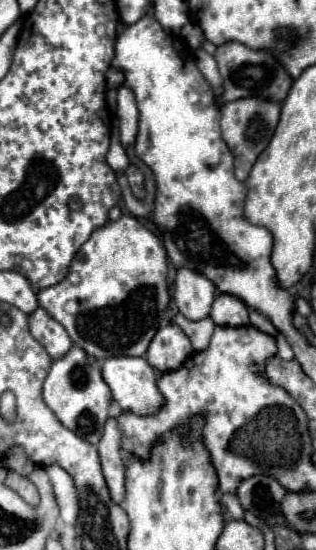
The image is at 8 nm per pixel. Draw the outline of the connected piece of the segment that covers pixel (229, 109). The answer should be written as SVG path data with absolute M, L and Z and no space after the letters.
M242 98L236 102L228 102L222 108L222 138L224 142L228 142L228 146L232 148L234 154L234 168L236 168L236 178L240 182L244 182L250 174L250 168L254 166L258 154L268 146L276 124L280 118L280 104L278 102L270 102L270 100L262 100L262 98Z

